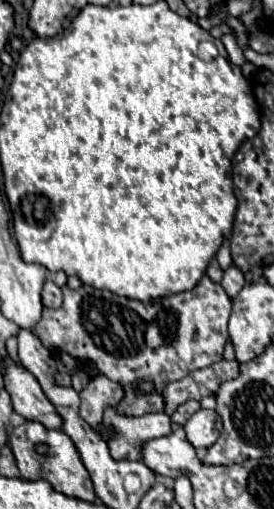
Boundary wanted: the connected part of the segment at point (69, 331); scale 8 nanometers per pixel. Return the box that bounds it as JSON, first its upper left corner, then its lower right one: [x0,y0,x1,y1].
[36,276,230,416]

